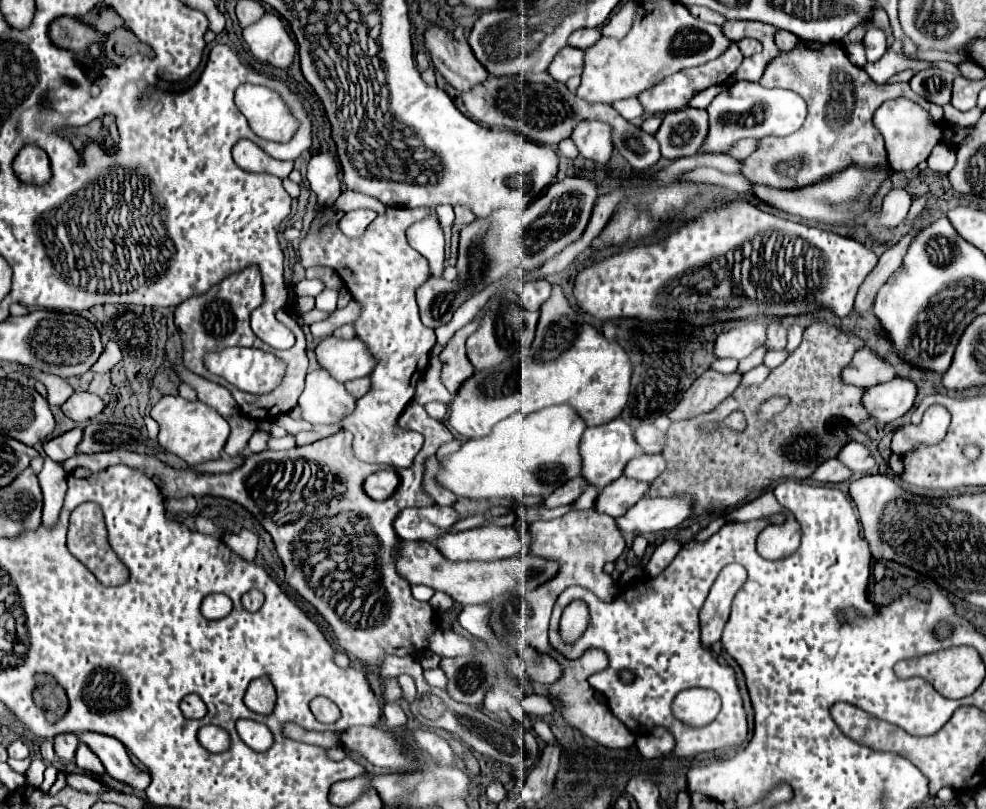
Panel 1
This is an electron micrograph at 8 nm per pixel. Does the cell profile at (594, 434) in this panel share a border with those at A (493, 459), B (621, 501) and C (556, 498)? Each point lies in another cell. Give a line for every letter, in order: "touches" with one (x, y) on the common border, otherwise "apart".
A: touches (580, 451)
B: touches (612, 482)
C: touches (586, 479)

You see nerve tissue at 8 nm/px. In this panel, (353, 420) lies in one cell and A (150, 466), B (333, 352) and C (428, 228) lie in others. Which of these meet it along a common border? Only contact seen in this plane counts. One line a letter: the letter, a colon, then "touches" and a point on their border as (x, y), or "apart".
A: touches (410, 430)
B: touches (370, 352)
C: touches (415, 248)

